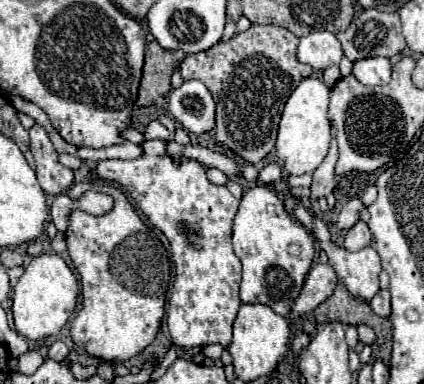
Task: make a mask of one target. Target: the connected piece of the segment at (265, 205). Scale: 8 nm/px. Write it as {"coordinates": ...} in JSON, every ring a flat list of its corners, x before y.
{"coordinates":[[256,185,240,199,240,207,234,219,232,245,236,257,242,263,242,303,262,303,268,305,274,313,286,317,296,297,300,295,306,273,314,259,312,233,286,213,284,203,268,185]]}

